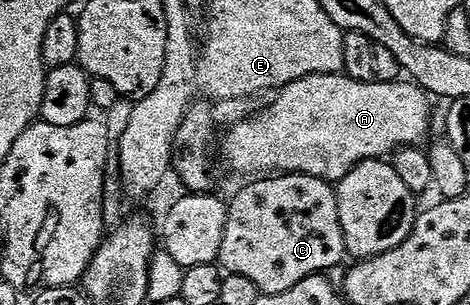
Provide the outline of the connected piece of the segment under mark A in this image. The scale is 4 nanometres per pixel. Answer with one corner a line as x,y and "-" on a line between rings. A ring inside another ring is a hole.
344,73
339,75
308,75
299,81
288,83
286,87
280,88
276,92
275,98
277,100
270,107
263,108
258,115
253,115
250,119
239,120
226,133
225,139
223,135
219,143
219,151
223,156
224,166
226,163
231,170
238,171
241,175
249,175
245,177
265,177
270,173
288,173
291,175
310,175
316,179
323,179
326,183
336,185
341,182
343,177
347,177
347,173
351,173
351,169
355,169
361,163
366,163
368,159
389,157
401,147
416,147
424,144
424,139
429,135
429,122
433,119
433,111
429,108
430,96
412,81
398,81
396,83
379,83
374,81
364,83
363,81
355,81
350,75

